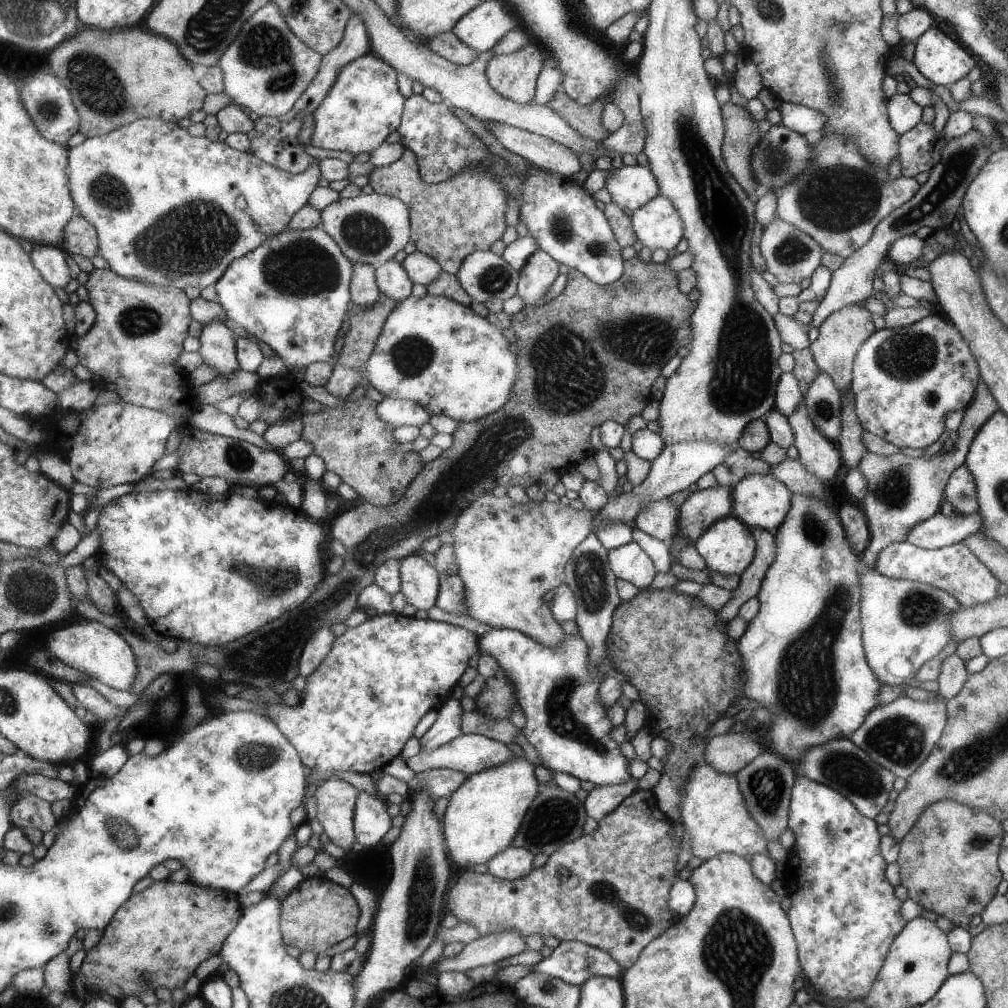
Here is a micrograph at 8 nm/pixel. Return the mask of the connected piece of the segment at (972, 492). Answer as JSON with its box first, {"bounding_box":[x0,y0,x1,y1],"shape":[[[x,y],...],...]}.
{"bounding_box":[943,464,977,515],"shape":[[[964,464],[953,470],[944,486],[943,500],[949,502],[957,515],[977,513],[976,483],[971,471]]]}

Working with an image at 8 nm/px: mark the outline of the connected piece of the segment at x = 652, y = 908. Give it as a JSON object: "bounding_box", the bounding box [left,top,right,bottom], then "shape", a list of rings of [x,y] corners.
{"bounding_box":[446,789,679,971],"shape":[[[636,789],[629,796],[626,796],[613,810],[607,814],[597,817],[597,828],[593,829],[591,834],[582,834],[573,842],[563,845],[557,852],[549,856],[547,862],[531,871],[531,874],[510,881],[496,877],[493,873],[474,873],[473,871],[464,871],[457,879],[456,883],[449,892],[446,900],[447,910],[453,914],[459,921],[471,924],[476,928],[481,937],[493,934],[494,932],[517,931],[527,940],[531,934],[539,934],[541,938],[553,936],[559,941],[579,941],[592,947],[604,950],[611,955],[611,958],[617,962],[623,971],[627,970],[640,956],[640,950],[648,945],[654,938],[663,934],[674,922],[676,917],[668,909],[668,894],[672,888],[673,876],[675,876],[675,860],[679,854],[679,841],[674,841],[674,836],[669,834],[671,824],[667,822],[667,817],[659,809],[659,803],[651,790]]]}

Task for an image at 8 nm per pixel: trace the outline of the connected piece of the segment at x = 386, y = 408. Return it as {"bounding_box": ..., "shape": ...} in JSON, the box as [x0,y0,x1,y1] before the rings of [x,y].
{"bounding_box":[378,397,432,428],"shape":[[[384,397],[378,404],[379,418],[395,428],[403,425],[423,426],[432,414],[422,405],[409,399]]]}

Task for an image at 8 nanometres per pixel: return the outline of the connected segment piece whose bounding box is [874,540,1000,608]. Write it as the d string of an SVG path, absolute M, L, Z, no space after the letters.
M906 540L896 542L879 552L874 569L887 578L919 581L947 591L963 608L995 598L1000 583L961 541L935 550L919 548Z

